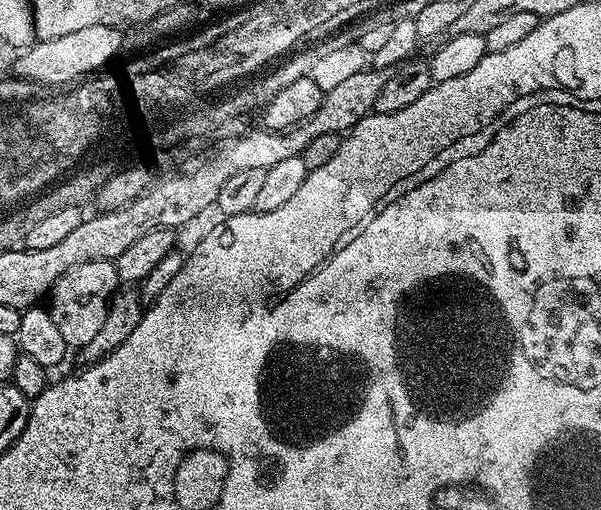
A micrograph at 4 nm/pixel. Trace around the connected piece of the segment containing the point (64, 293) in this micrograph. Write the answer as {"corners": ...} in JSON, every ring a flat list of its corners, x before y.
{"corners":[[113,262,79,264,55,283,47,298,47,309,69,347,86,346,99,333,99,327,103,325,103,320,107,320,109,304,118,289,117,268]]}

